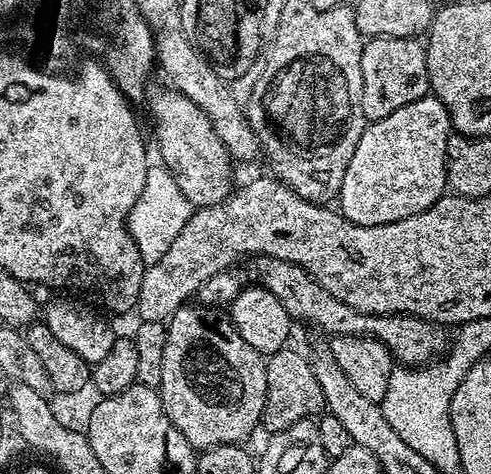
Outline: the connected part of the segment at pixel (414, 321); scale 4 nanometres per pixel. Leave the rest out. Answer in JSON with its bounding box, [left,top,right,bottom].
[244,255,448,368]

